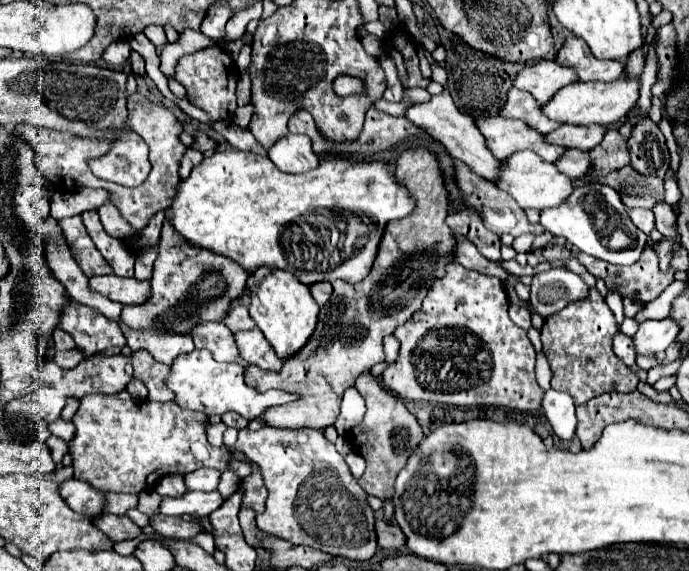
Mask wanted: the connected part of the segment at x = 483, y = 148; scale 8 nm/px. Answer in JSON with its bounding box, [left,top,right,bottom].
[406,92,500,184]

